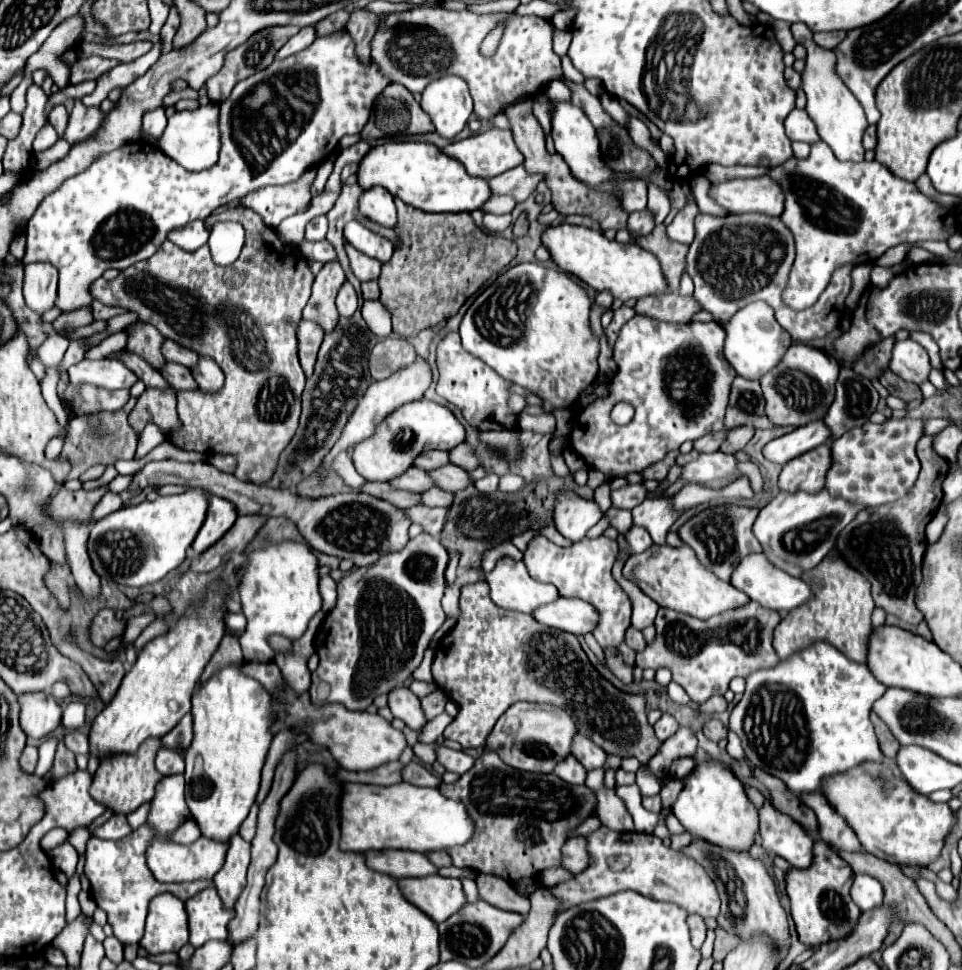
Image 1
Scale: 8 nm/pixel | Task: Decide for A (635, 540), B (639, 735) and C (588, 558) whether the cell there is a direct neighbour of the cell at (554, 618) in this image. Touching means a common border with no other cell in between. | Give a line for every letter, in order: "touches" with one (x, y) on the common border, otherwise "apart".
A: apart
B: touches (552, 627)
C: touches (587, 603)

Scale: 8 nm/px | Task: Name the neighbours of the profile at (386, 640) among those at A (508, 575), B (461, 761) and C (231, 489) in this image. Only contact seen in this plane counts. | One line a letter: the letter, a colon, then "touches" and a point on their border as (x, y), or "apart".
A: apart
B: apart
C: touches (386, 553)

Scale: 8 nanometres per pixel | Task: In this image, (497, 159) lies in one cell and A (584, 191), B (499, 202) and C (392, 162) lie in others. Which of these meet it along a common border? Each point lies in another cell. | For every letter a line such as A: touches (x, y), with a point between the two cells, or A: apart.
A: touches (517, 146)
B: apart
C: touches (462, 166)

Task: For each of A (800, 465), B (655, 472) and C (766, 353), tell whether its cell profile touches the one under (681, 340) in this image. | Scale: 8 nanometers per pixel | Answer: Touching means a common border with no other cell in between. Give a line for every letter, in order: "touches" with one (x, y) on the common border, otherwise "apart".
A: apart
B: touches (661, 460)
C: touches (723, 352)

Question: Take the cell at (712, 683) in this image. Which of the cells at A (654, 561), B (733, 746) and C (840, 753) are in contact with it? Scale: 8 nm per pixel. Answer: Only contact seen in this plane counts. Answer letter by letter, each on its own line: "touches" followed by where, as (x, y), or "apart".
A: touches (698, 617)
B: apart
C: touches (762, 669)

